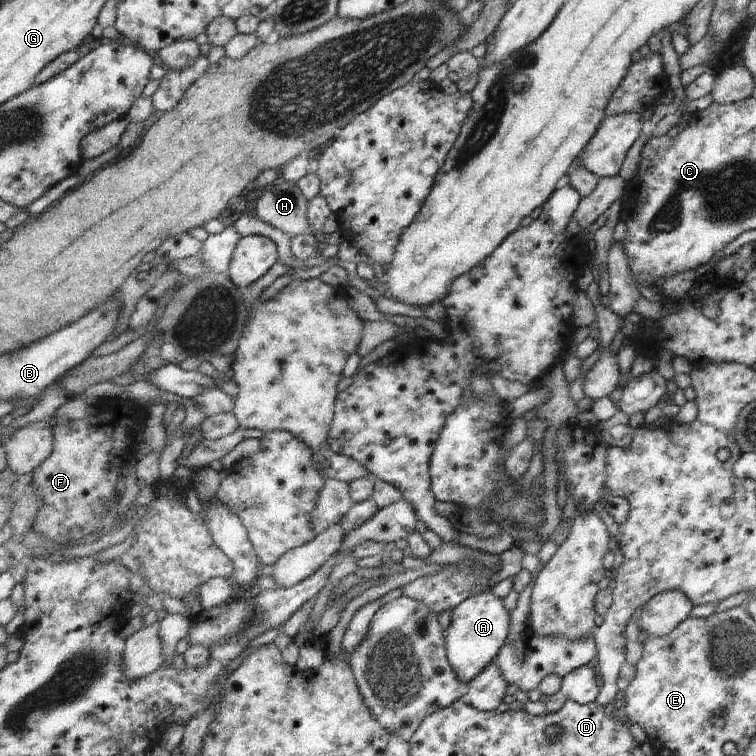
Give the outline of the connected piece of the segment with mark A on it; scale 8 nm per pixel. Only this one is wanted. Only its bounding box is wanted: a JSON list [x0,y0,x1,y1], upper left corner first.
[444,591,512,684]

